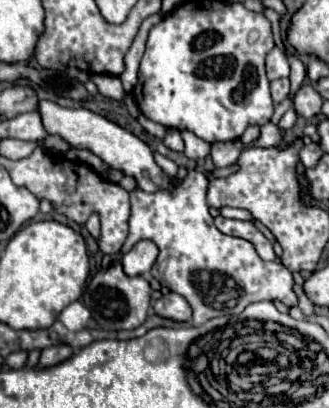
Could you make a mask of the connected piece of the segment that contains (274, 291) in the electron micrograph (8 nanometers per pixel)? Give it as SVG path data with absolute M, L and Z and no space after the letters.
M190 170L182 184L174 190L158 190L154 194L132 190L130 234L122 246L128 252L138 240L152 240L160 254L152 268L152 276L168 290L186 298L194 310L192 324L200 326L216 316L242 314L244 308L260 300L280 300L288 308L298 304L292 272L280 260L266 262L258 256L250 240L222 234L214 226L206 202L208 178L198 170Z

